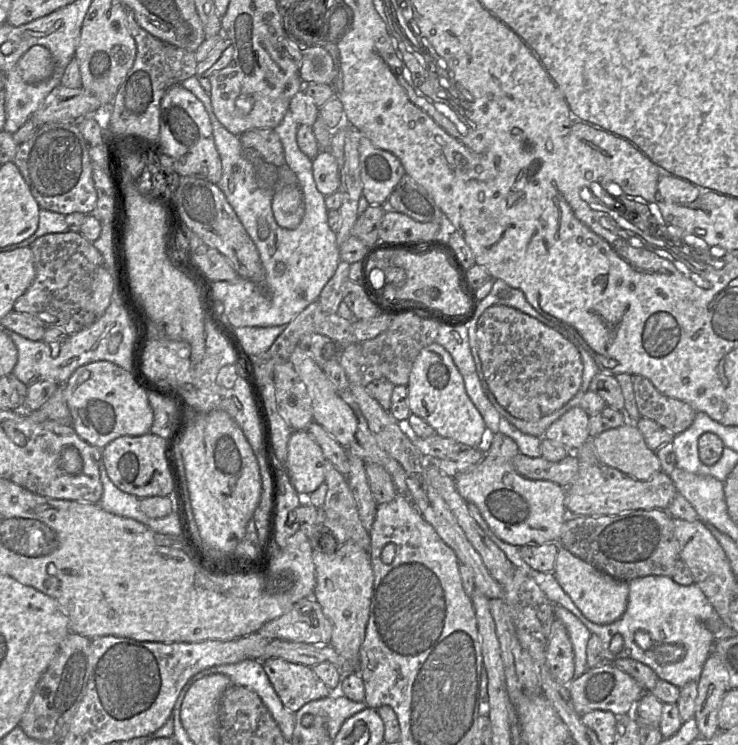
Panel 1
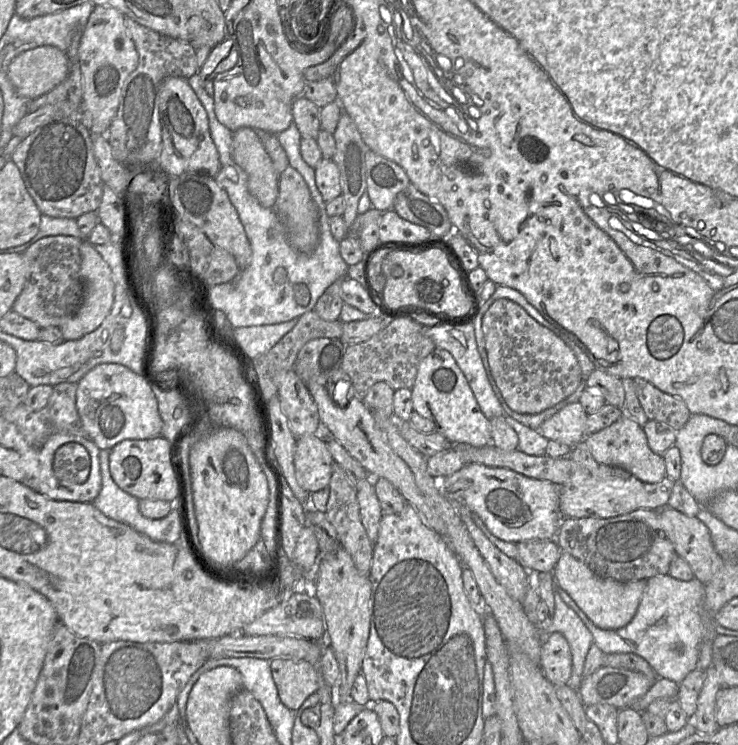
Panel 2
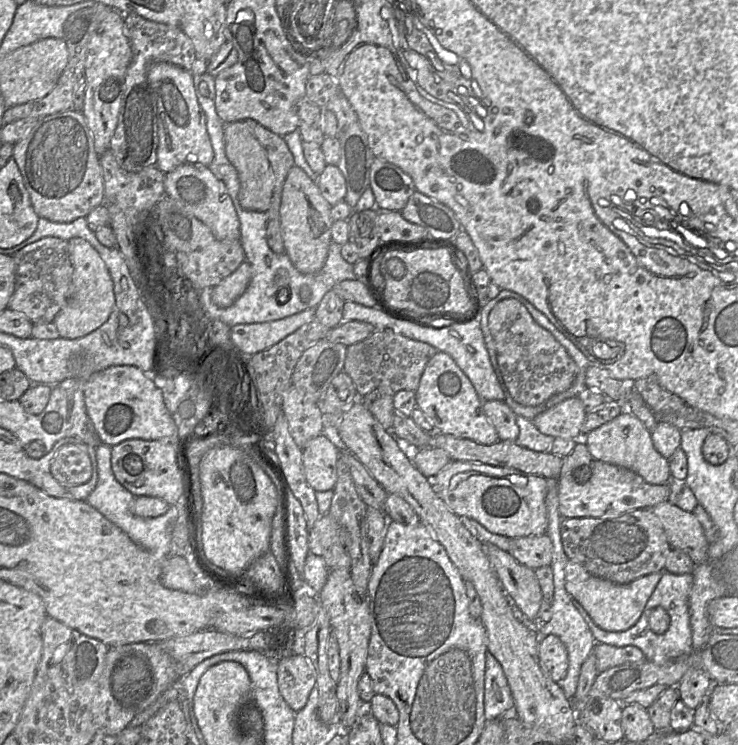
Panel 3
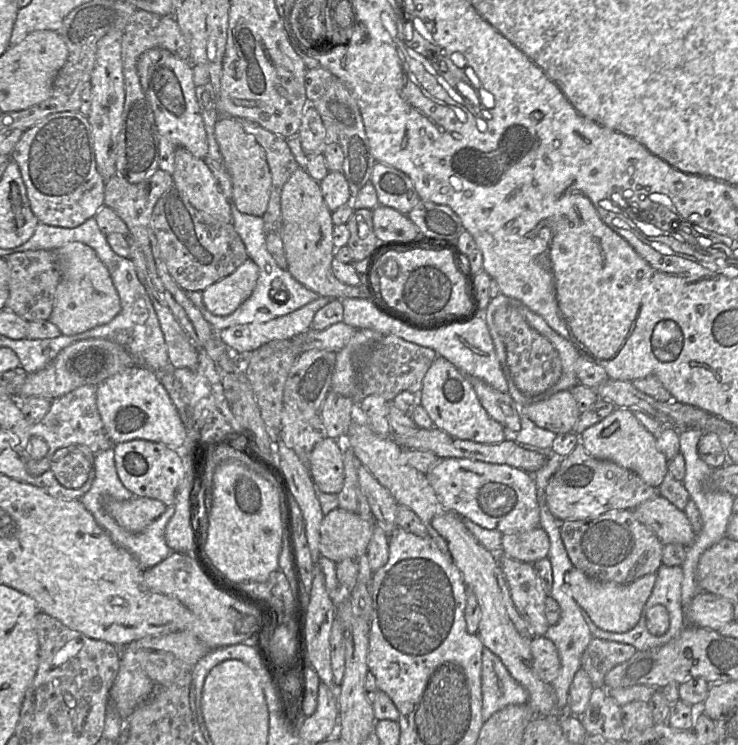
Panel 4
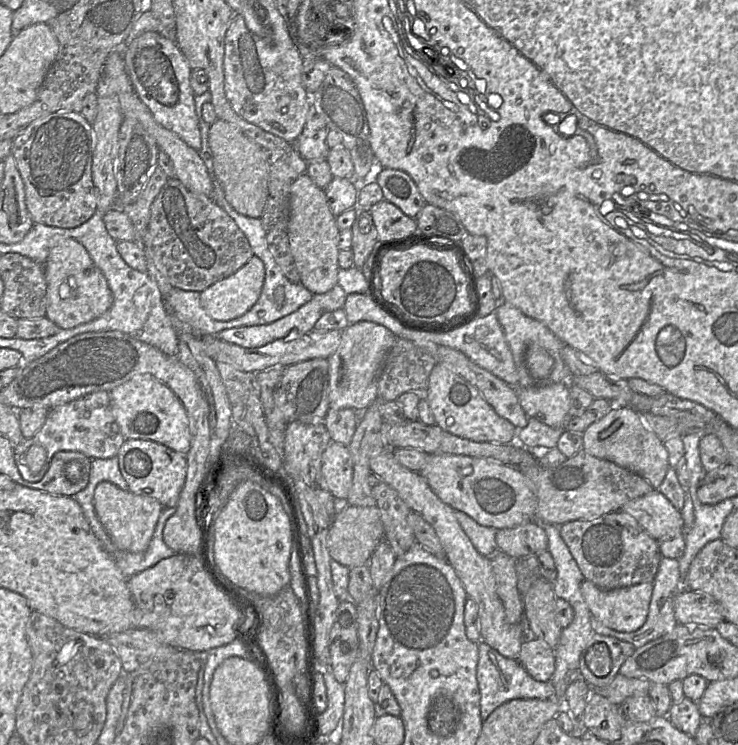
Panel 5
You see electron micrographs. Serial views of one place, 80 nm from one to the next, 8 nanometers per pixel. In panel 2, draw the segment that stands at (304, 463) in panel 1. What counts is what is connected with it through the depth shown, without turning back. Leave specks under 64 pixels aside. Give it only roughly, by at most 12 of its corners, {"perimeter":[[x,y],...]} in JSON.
{"perimeter":[[296,438],[295,475],[312,494],[328,487],[325,439]]}

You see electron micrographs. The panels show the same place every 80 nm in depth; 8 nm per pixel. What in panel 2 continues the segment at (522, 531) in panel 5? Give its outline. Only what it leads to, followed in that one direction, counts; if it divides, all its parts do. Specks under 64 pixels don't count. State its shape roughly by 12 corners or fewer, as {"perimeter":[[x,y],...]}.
{"perimeter":[[555,540],[517,543],[518,562],[551,572],[562,552]]}

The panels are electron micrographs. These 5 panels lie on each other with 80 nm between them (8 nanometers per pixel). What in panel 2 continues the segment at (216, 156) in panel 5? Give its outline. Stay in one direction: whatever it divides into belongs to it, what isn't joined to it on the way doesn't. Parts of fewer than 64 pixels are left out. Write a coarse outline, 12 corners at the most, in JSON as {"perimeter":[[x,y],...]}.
{"perimeter":[[256,131],[232,134],[231,155],[248,190],[265,208],[279,194],[279,174]]}

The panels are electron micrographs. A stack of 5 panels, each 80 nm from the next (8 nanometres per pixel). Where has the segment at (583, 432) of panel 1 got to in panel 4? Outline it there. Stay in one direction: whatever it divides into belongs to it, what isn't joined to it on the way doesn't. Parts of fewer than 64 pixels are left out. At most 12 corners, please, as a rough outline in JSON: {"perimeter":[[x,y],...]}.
{"perimeter":[[571,390],[524,406],[538,427],[573,432],[581,415]]}

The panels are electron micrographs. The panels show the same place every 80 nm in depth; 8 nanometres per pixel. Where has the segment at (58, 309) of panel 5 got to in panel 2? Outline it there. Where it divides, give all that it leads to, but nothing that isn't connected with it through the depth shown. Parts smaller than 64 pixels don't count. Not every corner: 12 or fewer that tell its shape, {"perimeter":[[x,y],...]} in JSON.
{"perimeter":[[87,239],[79,247],[83,298],[59,326],[64,340],[97,329],[109,314],[115,284]]}

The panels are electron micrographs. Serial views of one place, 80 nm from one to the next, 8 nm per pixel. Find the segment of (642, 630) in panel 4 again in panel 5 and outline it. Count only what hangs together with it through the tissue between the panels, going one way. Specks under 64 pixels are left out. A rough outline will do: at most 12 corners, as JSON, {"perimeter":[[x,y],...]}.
{"perimeter":[[662,557],[645,623],[619,632],[591,616],[594,633],[640,648],[676,627],[678,560]]}

